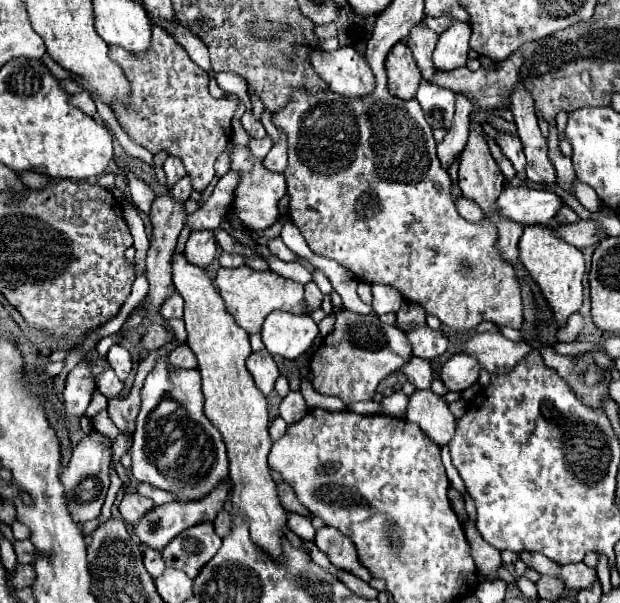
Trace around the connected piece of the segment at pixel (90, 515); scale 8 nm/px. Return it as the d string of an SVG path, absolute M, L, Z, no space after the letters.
M94 430L74 448L68 468L60 474L60 482L64 486L64 496L68 500L68 510L70 510L72 518L78 520L78 524L84 524L84 522L100 516L100 508L104 504L106 490L110 486L110 476L108 476L110 458L112 458L112 442Z

